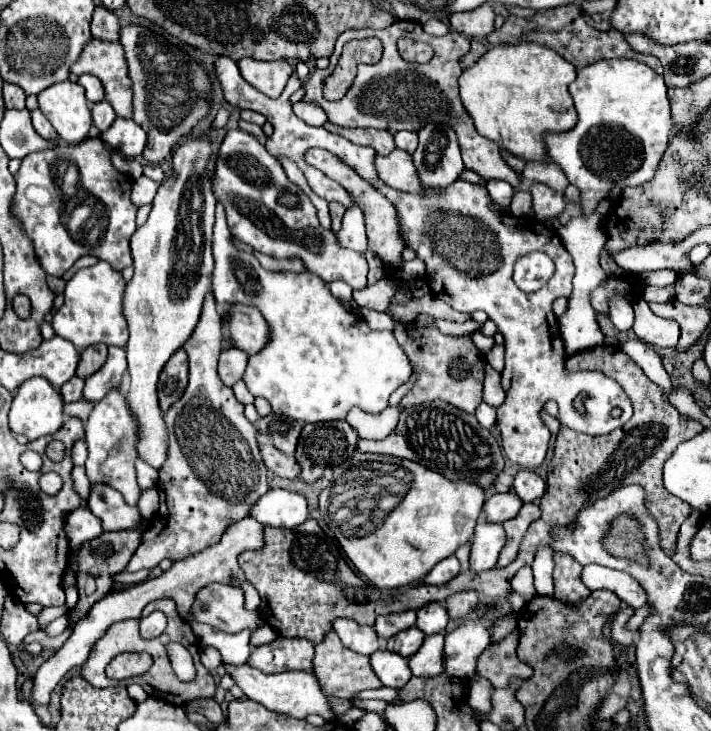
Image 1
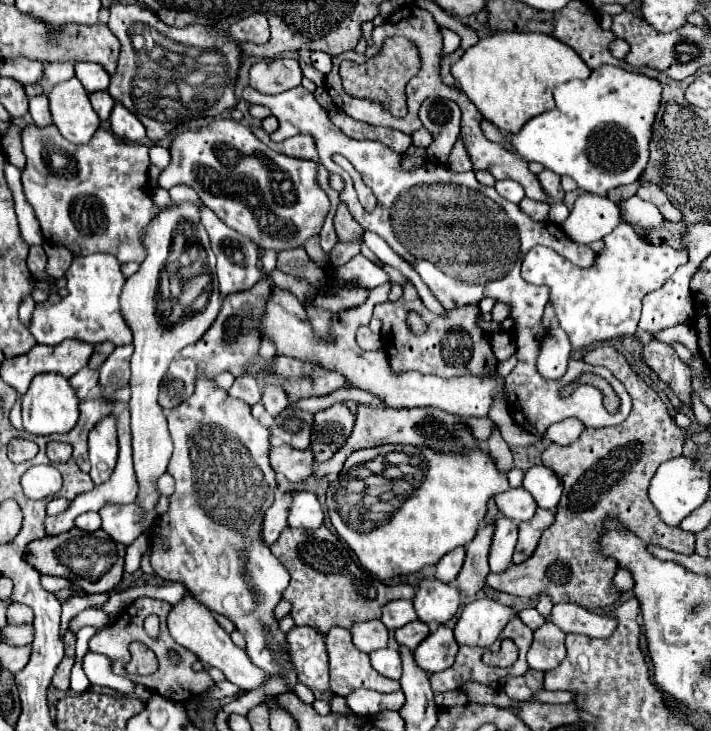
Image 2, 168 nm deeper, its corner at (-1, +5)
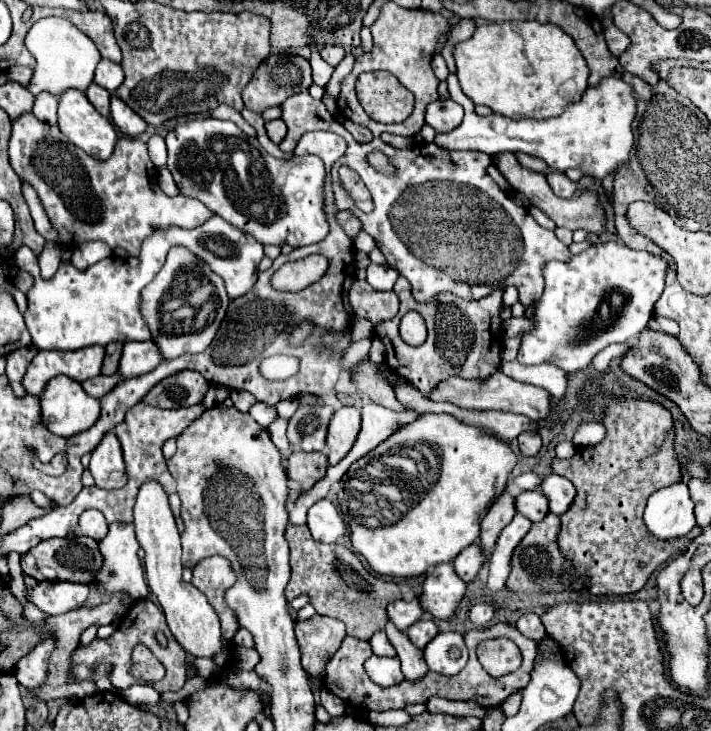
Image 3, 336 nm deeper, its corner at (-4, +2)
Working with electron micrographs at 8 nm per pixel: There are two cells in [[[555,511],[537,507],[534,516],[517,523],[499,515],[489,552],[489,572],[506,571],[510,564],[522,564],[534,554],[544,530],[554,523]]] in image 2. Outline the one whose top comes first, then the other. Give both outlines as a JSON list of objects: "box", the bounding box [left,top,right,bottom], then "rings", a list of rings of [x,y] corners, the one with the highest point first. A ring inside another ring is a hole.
[{"box":[513,507,555,564],"rings":[[[537,507],[534,516],[527,521],[519,523],[519,533],[513,564],[522,564],[534,554],[544,530],[554,523],[555,511]]]},{"box":[489,515,519,572],"rings":[[[503,515],[497,517],[489,552],[489,572],[504,572],[513,563],[518,533],[519,523]]]}]

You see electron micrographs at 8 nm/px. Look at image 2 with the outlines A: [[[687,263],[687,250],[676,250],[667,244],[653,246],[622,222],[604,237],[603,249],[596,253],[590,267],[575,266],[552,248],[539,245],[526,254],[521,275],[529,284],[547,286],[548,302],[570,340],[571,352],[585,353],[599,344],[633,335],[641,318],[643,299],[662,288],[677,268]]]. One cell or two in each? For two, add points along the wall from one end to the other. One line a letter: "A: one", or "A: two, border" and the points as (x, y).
A: one

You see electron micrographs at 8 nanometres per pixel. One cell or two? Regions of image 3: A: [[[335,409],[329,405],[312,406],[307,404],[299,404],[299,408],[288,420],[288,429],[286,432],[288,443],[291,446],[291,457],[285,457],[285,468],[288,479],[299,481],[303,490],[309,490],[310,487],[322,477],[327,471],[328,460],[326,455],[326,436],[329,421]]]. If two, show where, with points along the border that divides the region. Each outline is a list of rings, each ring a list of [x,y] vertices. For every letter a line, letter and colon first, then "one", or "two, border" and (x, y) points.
A: two, border (293, 450), (309, 451), (324, 451)

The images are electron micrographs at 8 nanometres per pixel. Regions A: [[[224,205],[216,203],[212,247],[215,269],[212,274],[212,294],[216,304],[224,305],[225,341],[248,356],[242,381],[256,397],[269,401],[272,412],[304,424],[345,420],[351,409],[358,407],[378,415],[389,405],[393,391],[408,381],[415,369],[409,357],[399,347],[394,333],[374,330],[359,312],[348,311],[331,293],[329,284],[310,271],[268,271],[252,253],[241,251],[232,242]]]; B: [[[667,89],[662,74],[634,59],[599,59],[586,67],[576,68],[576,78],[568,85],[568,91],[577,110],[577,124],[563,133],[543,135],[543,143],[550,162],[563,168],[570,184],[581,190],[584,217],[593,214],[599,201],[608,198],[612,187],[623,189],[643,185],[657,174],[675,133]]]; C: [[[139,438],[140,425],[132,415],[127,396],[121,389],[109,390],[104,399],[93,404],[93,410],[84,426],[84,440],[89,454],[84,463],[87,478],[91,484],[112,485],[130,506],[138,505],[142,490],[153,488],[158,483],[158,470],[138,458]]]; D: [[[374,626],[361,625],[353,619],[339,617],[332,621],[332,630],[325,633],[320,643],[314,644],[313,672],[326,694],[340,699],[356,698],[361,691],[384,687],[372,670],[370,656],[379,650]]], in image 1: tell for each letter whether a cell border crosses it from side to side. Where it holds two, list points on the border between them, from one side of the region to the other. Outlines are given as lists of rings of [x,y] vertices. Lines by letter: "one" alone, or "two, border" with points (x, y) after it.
A: two, border (225, 305), (251, 305), (266, 322), (266, 343), (259, 351), (248, 356)
B: one
C: two, border (138, 458), (135, 461), (136, 482), (142, 489)
D: two, border (332, 629), (343, 644), (354, 651), (369, 656)

